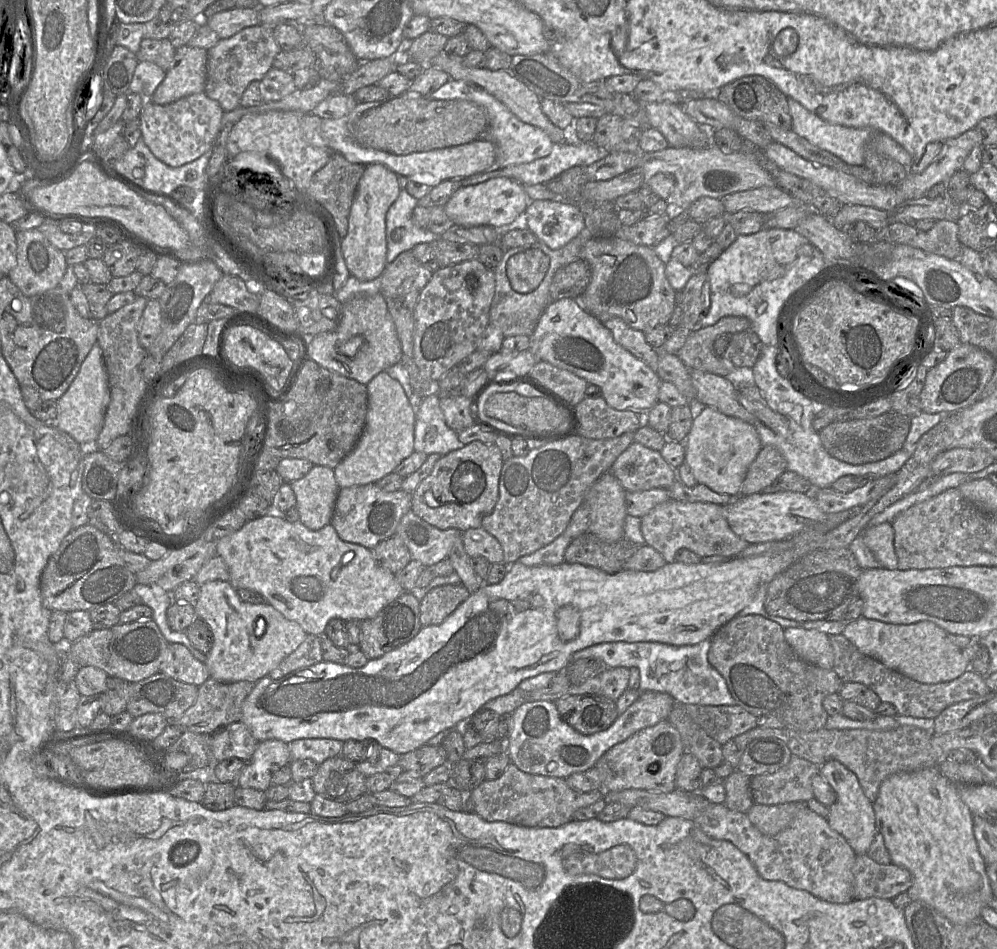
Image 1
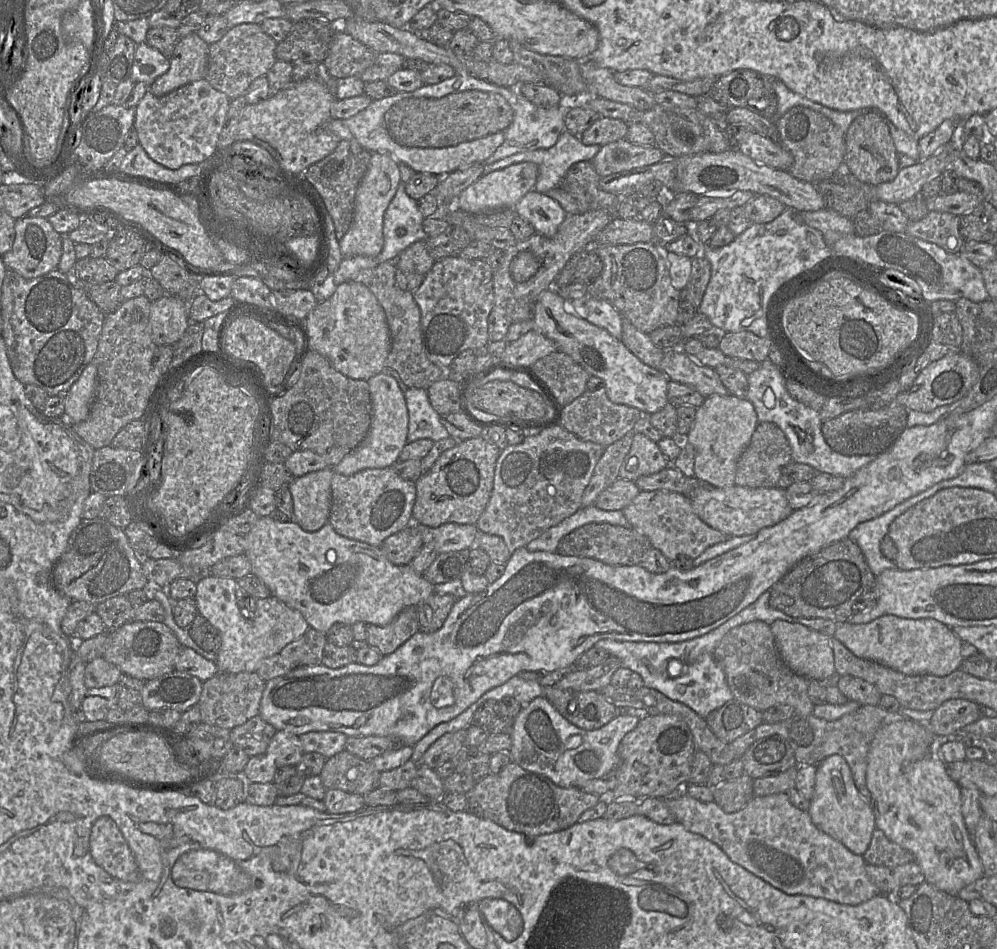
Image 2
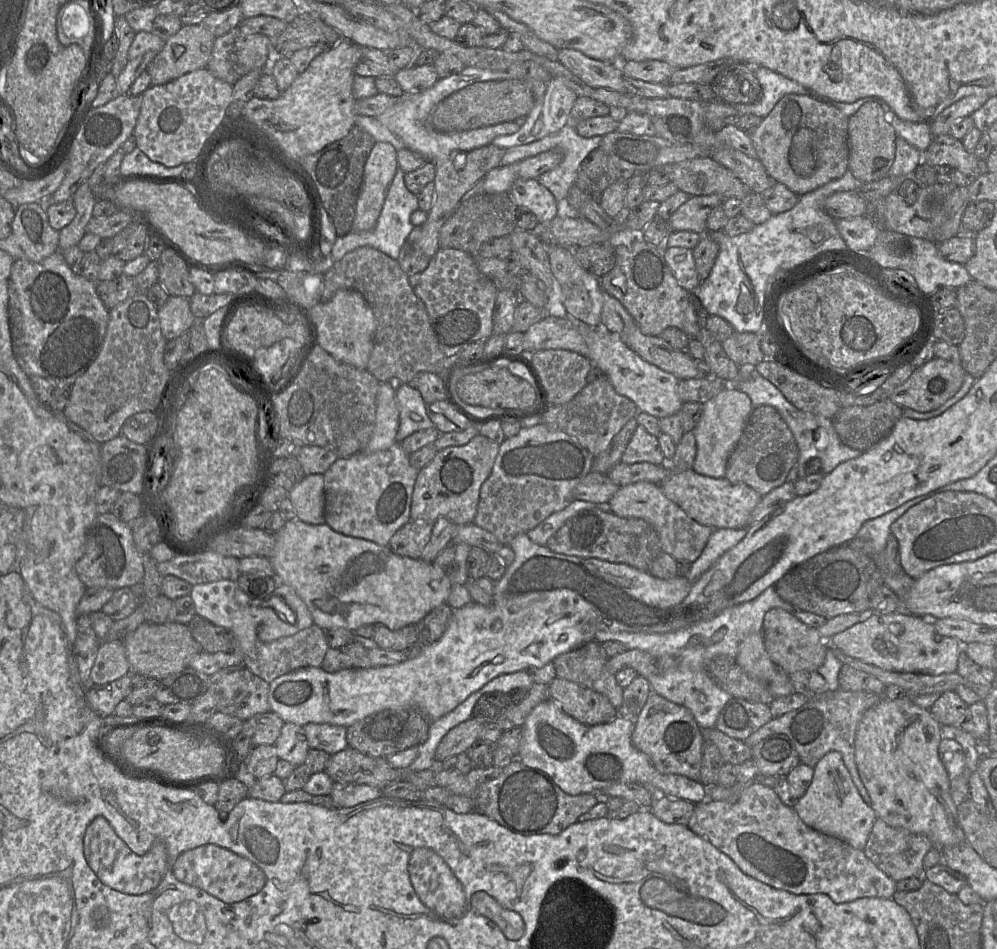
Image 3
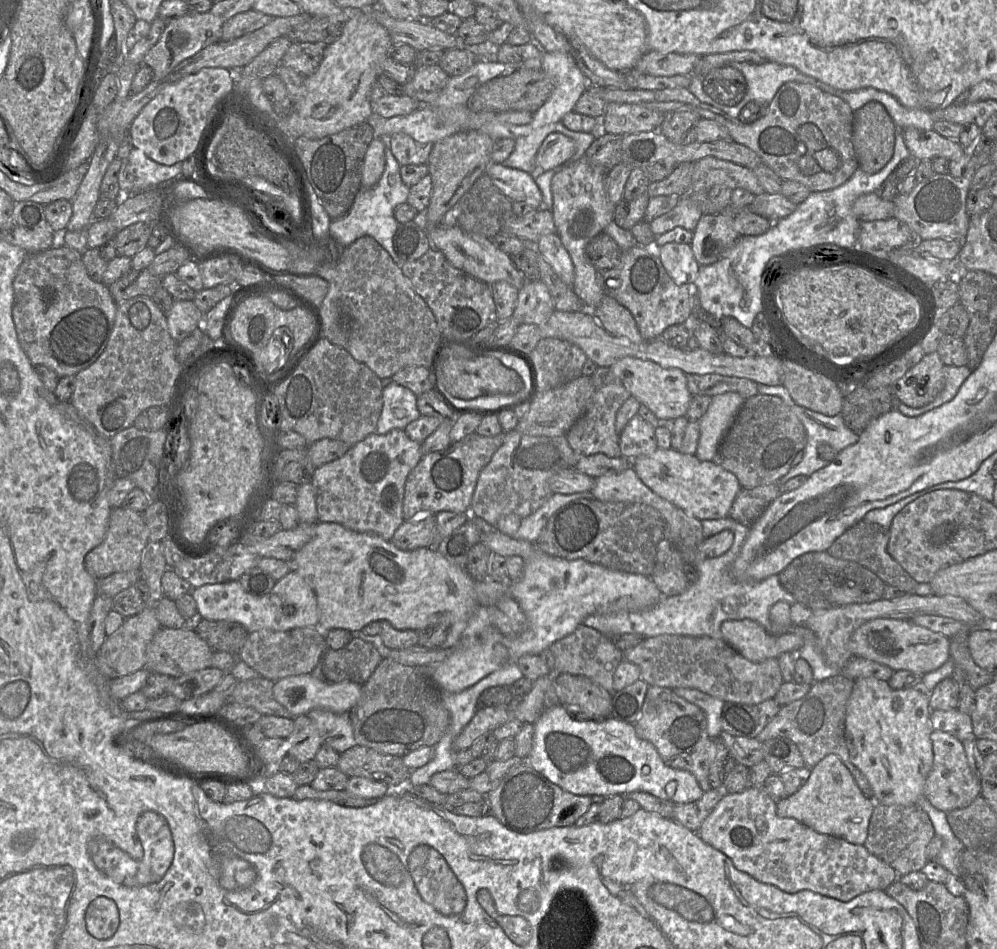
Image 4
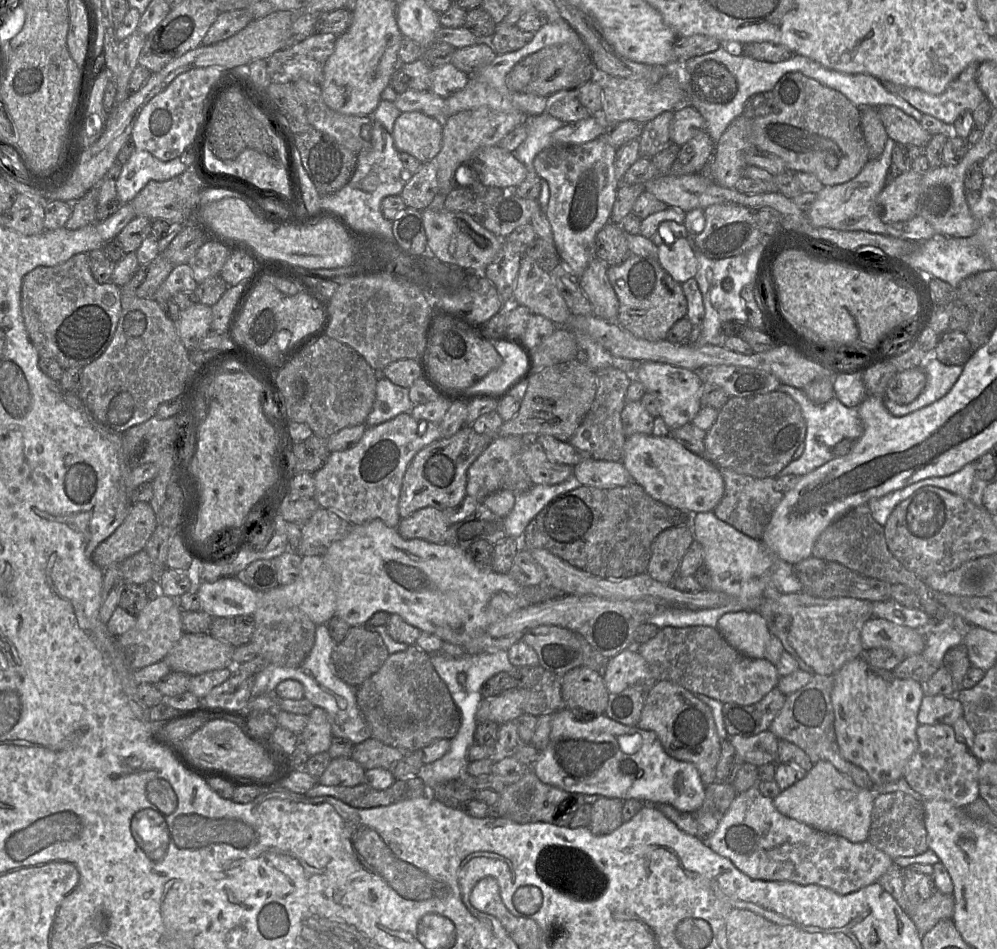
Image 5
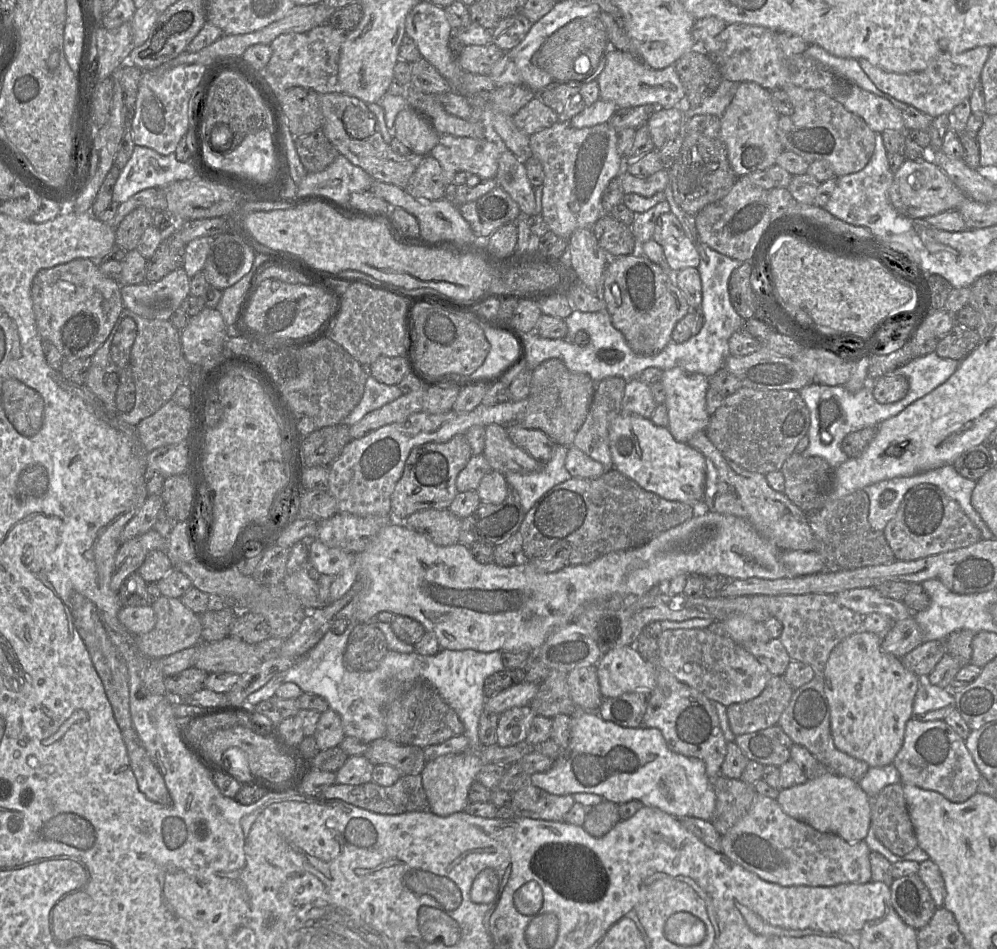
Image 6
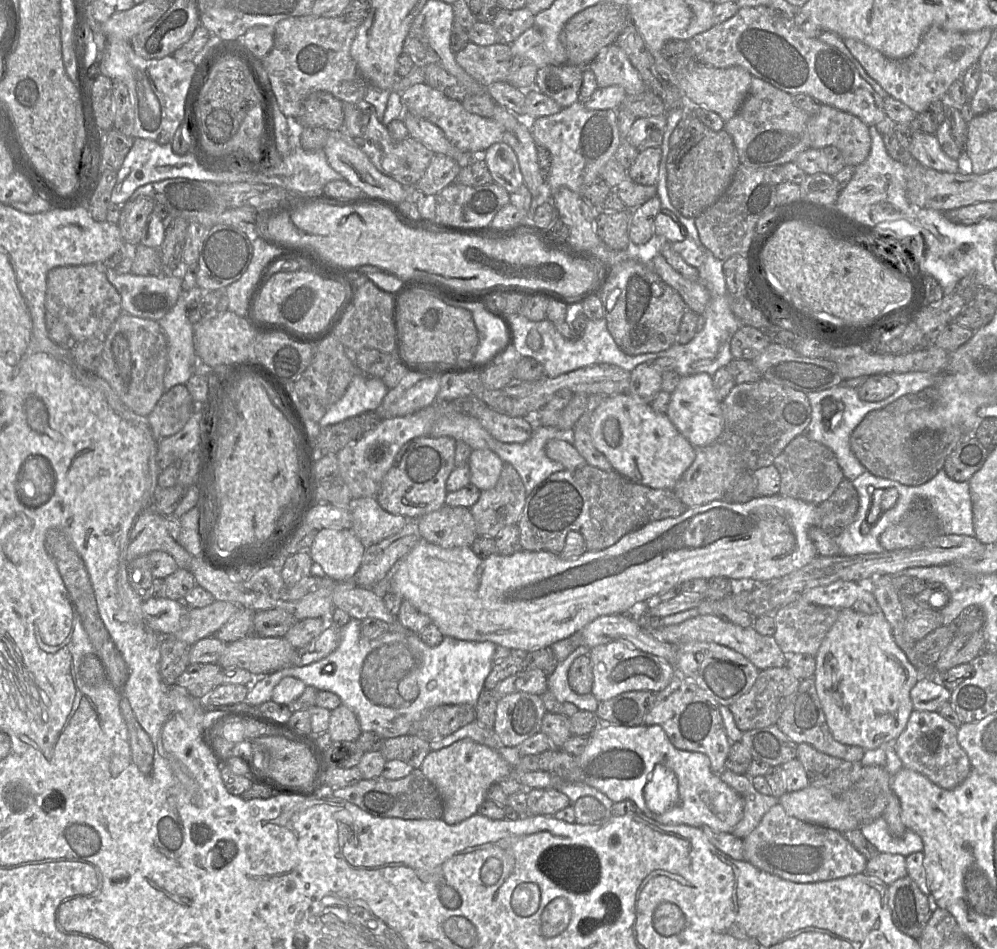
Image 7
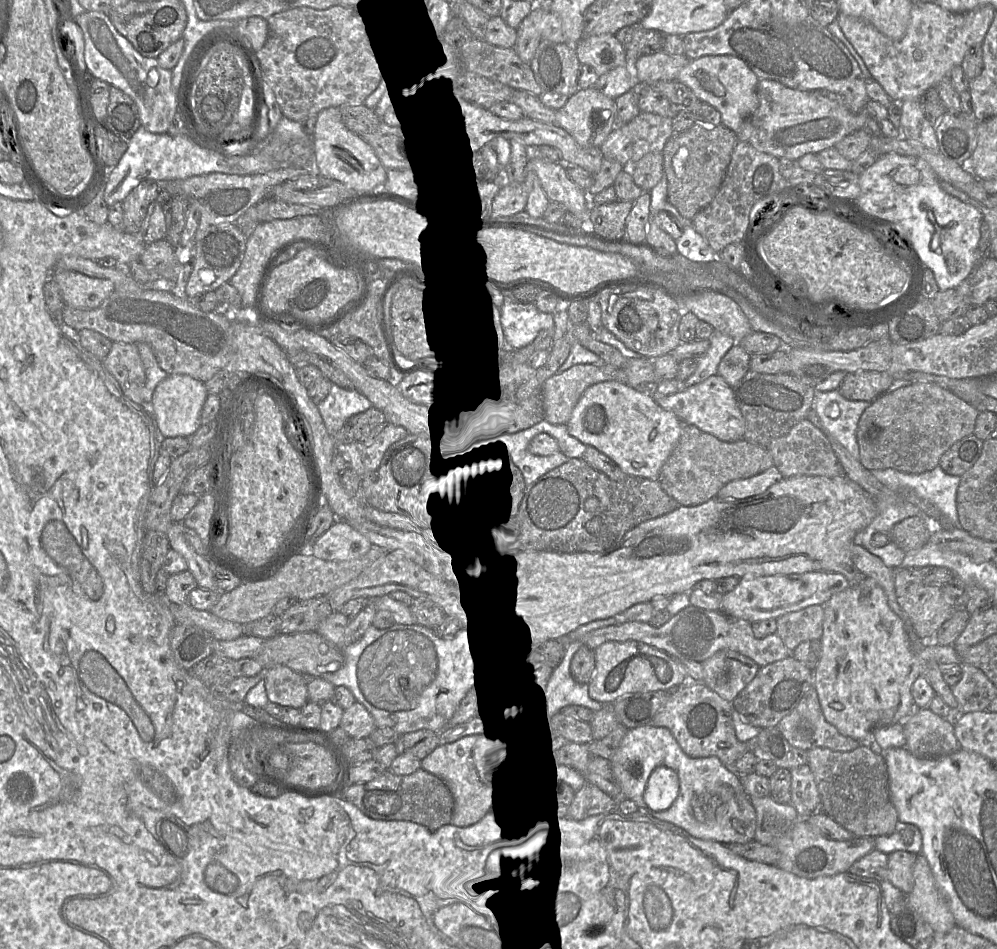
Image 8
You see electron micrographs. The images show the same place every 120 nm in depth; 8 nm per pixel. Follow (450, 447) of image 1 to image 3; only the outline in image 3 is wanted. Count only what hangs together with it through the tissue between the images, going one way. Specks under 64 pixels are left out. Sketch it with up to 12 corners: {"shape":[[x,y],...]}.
{"shape":[[396,389],[397,442],[435,427],[417,389]]}

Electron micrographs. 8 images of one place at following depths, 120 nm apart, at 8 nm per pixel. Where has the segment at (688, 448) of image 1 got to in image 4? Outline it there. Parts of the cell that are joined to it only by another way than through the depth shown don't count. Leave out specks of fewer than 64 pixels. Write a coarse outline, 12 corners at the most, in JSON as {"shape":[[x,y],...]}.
{"shape":[[737,392],[712,397],[699,421],[695,454],[714,460],[744,401]]}

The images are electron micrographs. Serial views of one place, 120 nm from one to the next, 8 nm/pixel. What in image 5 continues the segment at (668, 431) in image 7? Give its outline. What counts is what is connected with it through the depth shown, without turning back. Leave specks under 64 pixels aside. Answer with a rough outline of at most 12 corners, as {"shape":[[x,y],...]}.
{"shape":[[671,435],[627,437],[621,462],[652,498],[691,514],[724,494],[719,468]]}

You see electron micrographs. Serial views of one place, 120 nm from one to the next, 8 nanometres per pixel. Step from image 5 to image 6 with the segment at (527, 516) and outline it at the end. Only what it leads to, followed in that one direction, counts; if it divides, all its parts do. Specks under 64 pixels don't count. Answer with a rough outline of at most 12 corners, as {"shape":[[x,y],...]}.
{"shape":[[567,450],[535,472],[504,473],[525,514],[551,488],[572,478]]}

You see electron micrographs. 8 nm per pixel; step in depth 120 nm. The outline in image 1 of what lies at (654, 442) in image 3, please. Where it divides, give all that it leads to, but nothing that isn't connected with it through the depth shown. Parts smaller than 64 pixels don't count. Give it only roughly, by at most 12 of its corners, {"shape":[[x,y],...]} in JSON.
{"shape":[[634,441],[610,472],[627,492],[668,489],[676,470]]}

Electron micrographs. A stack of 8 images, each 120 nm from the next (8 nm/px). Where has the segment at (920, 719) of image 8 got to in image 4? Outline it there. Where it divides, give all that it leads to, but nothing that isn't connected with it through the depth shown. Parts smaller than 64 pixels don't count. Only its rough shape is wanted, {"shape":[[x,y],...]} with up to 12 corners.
{"shape":[[935,730],[923,796],[944,812],[981,794],[962,742]]}

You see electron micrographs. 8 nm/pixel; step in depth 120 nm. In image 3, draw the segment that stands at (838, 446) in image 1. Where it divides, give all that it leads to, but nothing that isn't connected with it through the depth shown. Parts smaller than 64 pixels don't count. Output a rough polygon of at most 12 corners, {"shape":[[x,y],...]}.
{"shape":[[890,399],[840,408],[832,423],[841,442],[862,453],[903,416]]}

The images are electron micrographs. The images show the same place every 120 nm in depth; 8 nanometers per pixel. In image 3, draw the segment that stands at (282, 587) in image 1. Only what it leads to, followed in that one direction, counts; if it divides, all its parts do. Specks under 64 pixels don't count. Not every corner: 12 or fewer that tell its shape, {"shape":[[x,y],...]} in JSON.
{"shape":[[287,520],[270,559],[323,630],[417,624],[433,562]]}

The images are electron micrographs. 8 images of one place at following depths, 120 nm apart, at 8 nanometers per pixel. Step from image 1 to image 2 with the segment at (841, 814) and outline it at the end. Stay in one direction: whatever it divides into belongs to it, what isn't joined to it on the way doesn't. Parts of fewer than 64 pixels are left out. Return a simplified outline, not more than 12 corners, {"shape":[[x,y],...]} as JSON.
{"shape":[[842,756],[817,765],[808,813],[863,856],[876,828]]}

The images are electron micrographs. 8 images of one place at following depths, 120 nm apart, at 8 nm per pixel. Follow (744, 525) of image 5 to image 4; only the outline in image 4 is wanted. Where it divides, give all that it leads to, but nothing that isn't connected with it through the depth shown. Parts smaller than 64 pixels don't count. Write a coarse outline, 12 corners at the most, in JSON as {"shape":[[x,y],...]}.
{"shape":[[778,483],[742,488],[728,517],[751,527],[780,494]]}

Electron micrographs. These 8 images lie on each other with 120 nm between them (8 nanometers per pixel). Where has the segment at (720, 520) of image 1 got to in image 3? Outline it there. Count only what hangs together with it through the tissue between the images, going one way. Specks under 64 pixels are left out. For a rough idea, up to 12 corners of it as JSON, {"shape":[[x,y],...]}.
{"shape":[[659,485],[619,487],[608,504],[640,518],[662,552],[693,563],[715,530],[690,518]]}

